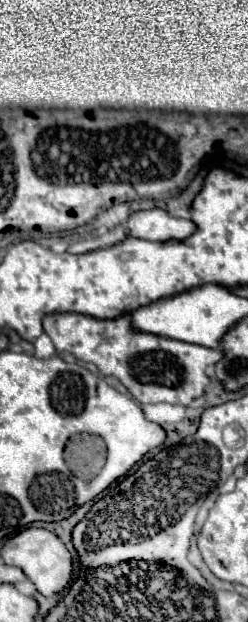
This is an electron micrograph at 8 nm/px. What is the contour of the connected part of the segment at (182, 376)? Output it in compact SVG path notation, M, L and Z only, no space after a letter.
M56 312L44 318L44 332L58 352L70 352L80 362L96 364L98 374L104 378L118 378L140 404L170 402L188 406L194 398L202 396L204 386L210 382L206 368L222 358L220 350L138 332L128 314L114 320L100 320L86 314Z

